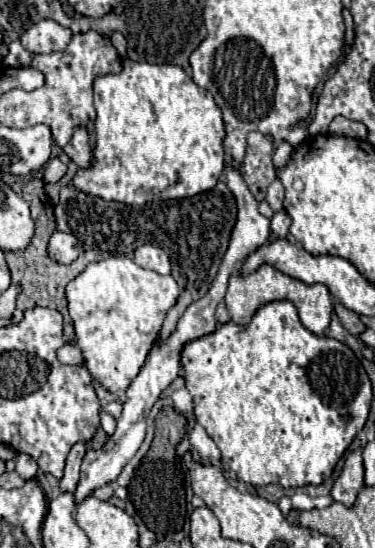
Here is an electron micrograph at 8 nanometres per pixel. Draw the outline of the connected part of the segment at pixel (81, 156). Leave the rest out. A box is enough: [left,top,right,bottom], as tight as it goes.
[63,127,93,169]

